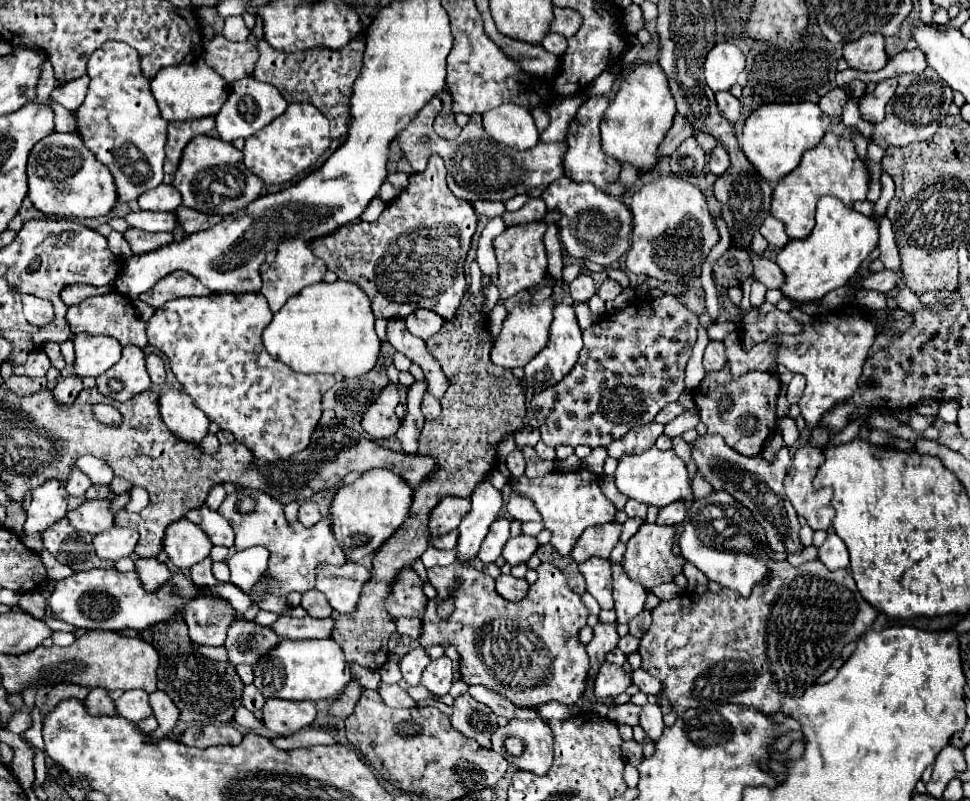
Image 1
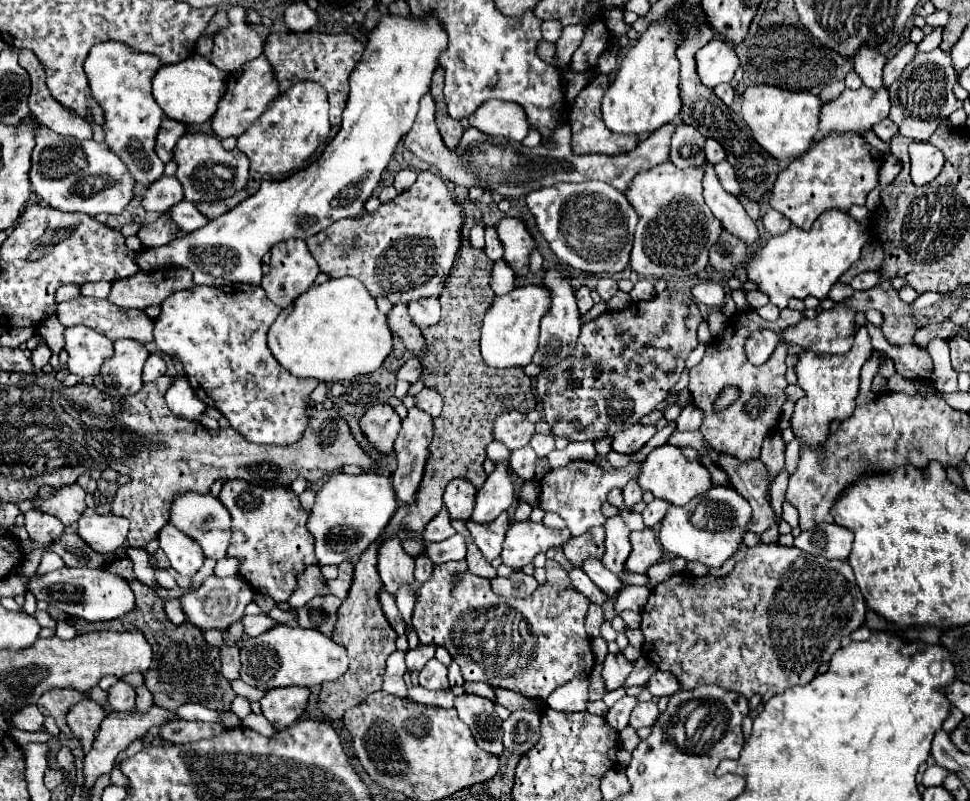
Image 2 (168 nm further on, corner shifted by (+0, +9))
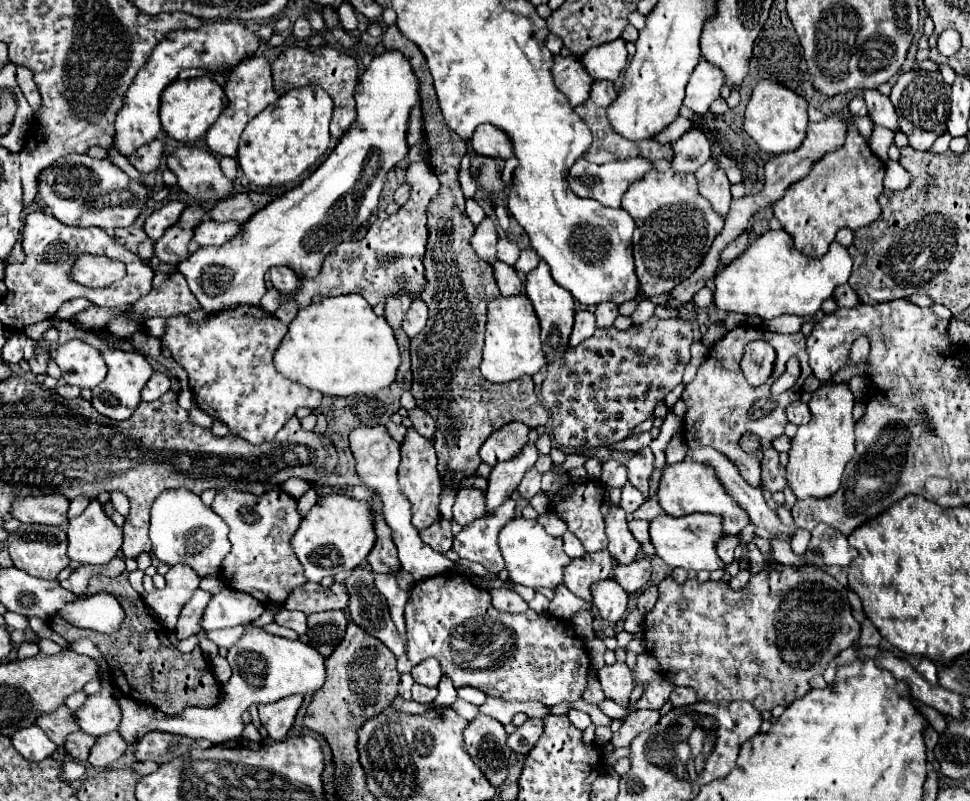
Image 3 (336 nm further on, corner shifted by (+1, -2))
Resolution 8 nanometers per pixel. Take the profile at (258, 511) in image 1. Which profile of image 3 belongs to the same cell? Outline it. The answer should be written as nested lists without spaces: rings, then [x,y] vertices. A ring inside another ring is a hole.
[[[280,488],[262,496],[236,490],[222,490],[216,494],[212,510],[218,512],[230,528],[232,550],[226,560],[222,560],[222,578],[226,586],[240,592],[248,592],[266,606],[284,606],[288,594],[296,586],[306,582],[304,568],[296,560],[296,554],[292,552],[290,544],[302,520],[296,510],[296,500]]]

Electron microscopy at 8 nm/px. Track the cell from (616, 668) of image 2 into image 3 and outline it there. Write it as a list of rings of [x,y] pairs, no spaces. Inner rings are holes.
[[[616,662],[614,666],[604,666],[598,670],[598,680],[602,684],[602,690],[606,698],[614,700],[616,704],[628,706],[630,692],[634,690],[634,678],[632,672],[624,662]]]

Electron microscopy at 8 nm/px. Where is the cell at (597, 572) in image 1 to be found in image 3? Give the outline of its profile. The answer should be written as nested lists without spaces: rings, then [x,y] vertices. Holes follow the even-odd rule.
[[[600,580],[592,584],[592,602],[604,620],[618,622],[624,616],[628,594],[614,580]]]

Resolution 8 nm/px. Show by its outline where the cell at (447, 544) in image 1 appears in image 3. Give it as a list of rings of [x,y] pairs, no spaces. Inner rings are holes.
[[[436,520],[436,524],[432,524],[430,528],[420,532],[420,538],[424,540],[424,544],[432,546],[436,552],[446,554],[452,548],[452,530],[451,523],[448,520]]]

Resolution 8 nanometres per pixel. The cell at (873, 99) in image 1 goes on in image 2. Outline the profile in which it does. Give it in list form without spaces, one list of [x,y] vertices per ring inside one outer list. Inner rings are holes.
[[[859,87],[857,91],[845,89],[835,101],[821,107],[819,131],[813,137],[813,143],[821,141],[833,133],[863,133],[883,121],[889,115],[889,93],[879,89],[873,93],[869,87]]]

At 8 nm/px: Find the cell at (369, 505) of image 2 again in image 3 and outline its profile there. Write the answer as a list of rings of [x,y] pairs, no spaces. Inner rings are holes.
[[[342,492],[320,498],[306,518],[302,518],[300,528],[292,538],[294,554],[302,562],[306,578],[312,582],[320,582],[324,576],[336,576],[338,572],[360,566],[374,544],[376,532],[372,506]]]

